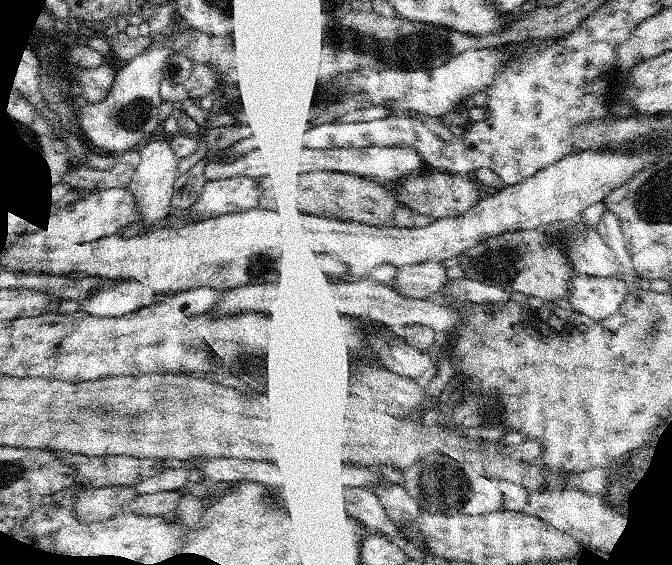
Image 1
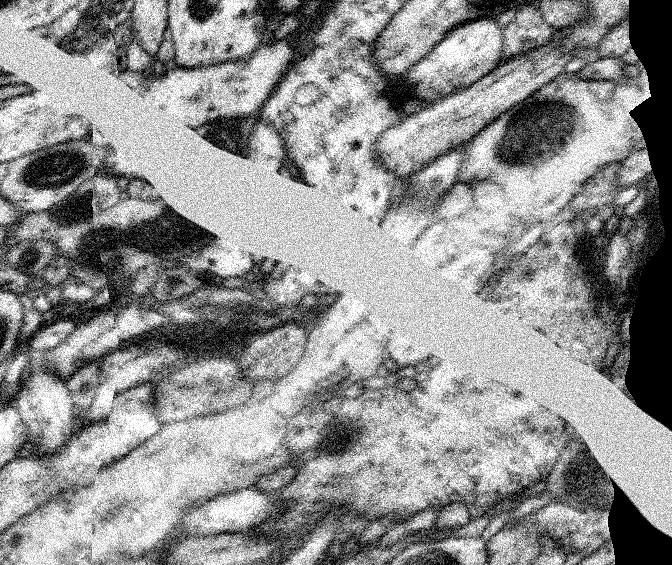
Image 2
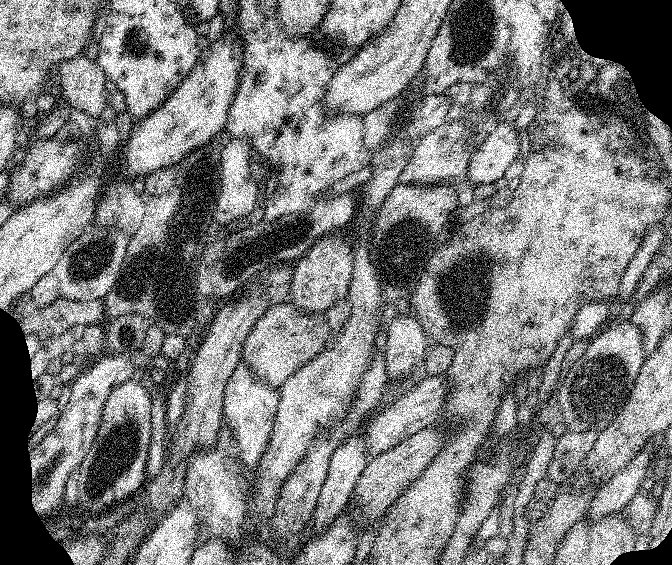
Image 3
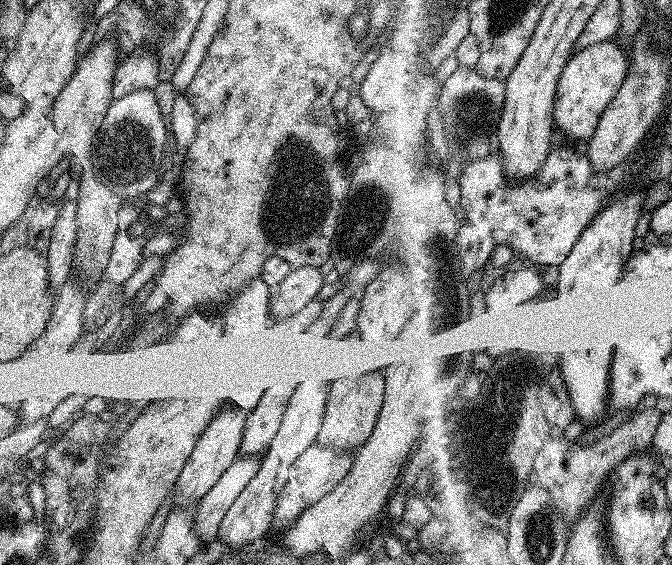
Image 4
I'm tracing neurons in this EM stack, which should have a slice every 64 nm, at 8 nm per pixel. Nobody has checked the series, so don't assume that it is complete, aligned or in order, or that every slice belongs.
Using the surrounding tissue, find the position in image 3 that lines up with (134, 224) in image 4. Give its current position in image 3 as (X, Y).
(535, 436)

